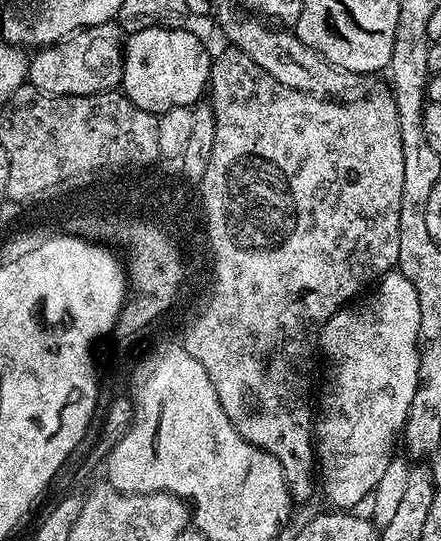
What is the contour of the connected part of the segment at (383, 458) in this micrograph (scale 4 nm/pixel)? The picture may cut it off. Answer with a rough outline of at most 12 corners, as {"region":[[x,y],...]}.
{"region":[[400,269],[322,325],[319,483],[337,509],[395,457],[421,357]]}

